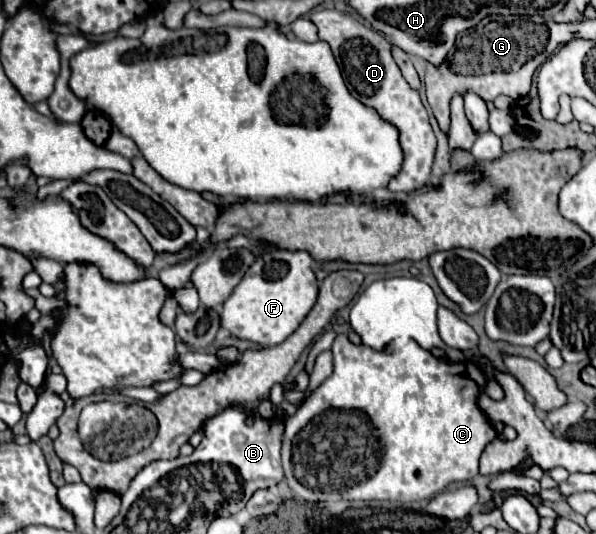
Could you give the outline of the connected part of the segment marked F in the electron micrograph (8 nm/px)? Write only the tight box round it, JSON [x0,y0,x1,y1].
[221,235,319,347]

